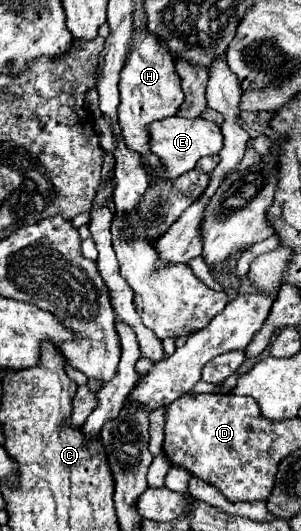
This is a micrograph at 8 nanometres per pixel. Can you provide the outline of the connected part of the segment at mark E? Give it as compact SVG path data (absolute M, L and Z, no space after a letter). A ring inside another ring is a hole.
M170 116L170 118L150 124L148 134L150 134L152 152L164 164L166 178L178 178L180 174L192 170L200 158L204 158L208 154L218 154L220 148L224 146L224 136L222 136L220 126L206 118L188 120L188 118L180 118L180 116Z

